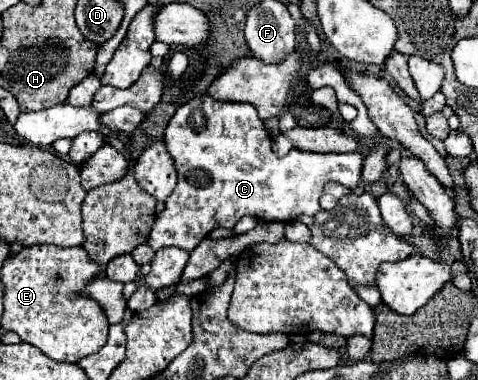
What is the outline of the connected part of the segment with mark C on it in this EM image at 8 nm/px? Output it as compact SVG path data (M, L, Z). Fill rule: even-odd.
M211 95L195 97L189 103L181 105L177 113L165 127L165 147L175 161L179 173L179 183L175 185L171 197L165 201L165 211L155 217L149 245L159 251L163 247L195 249L199 241L217 227L233 229L243 215L263 217L269 221L289 223L299 215L315 215L319 211L319 197L327 181L337 181L349 189L355 189L363 183L361 153L307 153L291 149L287 157L277 157L271 151L271 137L267 135L263 121L257 115L257 109L251 103L233 103L217 101Z

